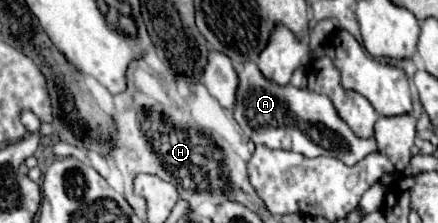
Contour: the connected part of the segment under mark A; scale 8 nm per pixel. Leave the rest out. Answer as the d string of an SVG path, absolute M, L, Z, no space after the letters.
M253 60L243 62L237 68L237 76L239 76L239 88L233 116L241 126L243 134L255 144L301 152L309 158L335 156L349 166L377 150L375 138L361 140L351 132L351 128L337 116L327 96L311 92L307 88L295 88L291 84L285 86L275 84L273 80L267 80L259 72L257 62Z

